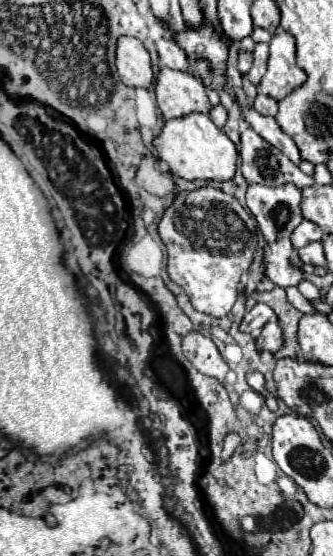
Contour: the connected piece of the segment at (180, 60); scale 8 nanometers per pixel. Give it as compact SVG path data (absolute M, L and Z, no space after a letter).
M157 38L155 48L157 48L157 54L159 54L159 66L183 70L183 72L189 70L185 52L171 38Z

